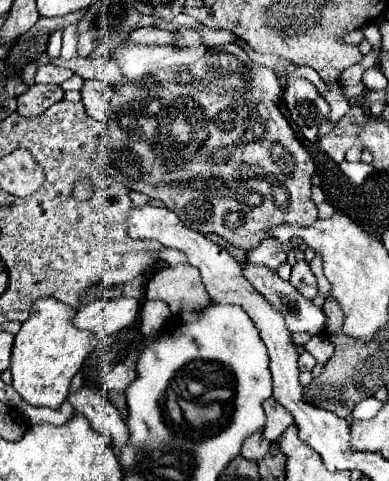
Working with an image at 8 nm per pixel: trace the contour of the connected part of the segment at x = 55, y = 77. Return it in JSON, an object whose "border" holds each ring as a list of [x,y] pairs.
{"border":[[[42,63],[36,71],[34,81],[36,83],[62,83],[66,79],[70,79],[74,73],[66,67],[58,67],[54,63]]]}

